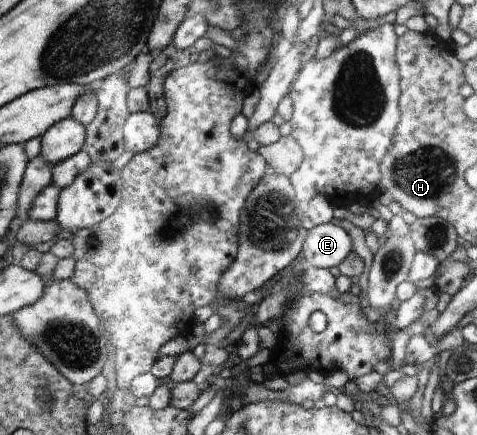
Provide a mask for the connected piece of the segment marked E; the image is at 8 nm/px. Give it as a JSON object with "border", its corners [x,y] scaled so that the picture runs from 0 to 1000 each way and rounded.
{"border":[[[669,515],[644,529],[635,561],[635,589],[646,611],[690,618],[711,607],[742,579],[732,538],[711,515]]]}

